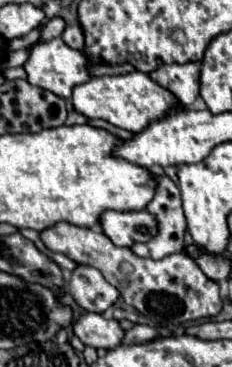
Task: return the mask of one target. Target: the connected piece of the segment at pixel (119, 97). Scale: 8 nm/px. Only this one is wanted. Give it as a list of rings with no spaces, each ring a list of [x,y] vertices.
[[[132,71],[126,75],[104,75],[104,77],[94,77],[92,81],[80,83],[72,91],[72,105],[74,109],[88,117],[88,119],[104,119],[110,125],[122,127],[126,131],[140,131],[148,125],[148,121],[162,119],[168,115],[168,109],[176,109],[176,101],[172,101],[172,93],[166,89],[160,89],[146,73]]]

